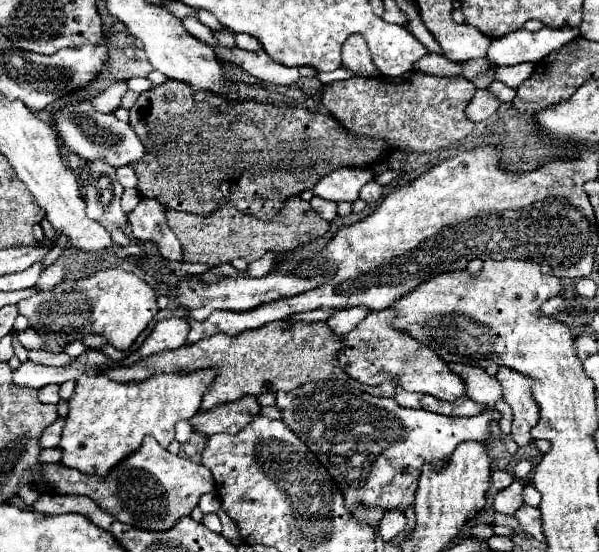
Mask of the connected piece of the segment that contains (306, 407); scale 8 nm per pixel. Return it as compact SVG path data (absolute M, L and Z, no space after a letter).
M341 380L307 382L297 390L277 392L275 406L281 410L281 420L307 444L311 452L315 452L315 456L335 478L335 482L339 484L339 488L347 498L349 510L353 510L353 504L357 502L377 504L383 506L385 510L391 508L405 510L413 502L413 492L423 462L429 462L437 468L449 460L449 456L453 454L459 442L465 440L491 442L493 438L489 432L489 422L501 418L497 410L491 414L477 414L473 418L451 418L425 410L407 410L401 408L393 398L381 398L357 390L347 390L347 386Z

